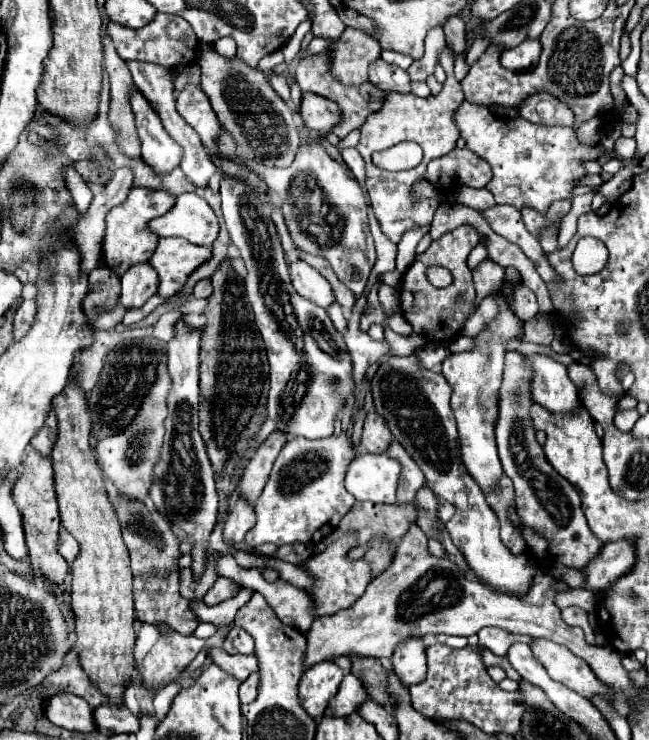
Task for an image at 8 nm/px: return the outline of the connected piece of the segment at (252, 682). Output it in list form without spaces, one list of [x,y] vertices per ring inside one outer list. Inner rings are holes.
[[[251,673],[239,687],[239,699],[241,703],[251,703],[257,697],[257,673]]]

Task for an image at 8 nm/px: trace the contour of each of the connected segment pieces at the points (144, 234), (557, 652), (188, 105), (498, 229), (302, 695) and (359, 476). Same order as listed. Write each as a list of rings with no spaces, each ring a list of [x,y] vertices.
[[[133,187],[129,191],[127,199],[109,211],[109,215],[105,217],[107,227],[105,227],[103,247],[101,247],[101,259],[113,273],[117,273],[121,277],[129,267],[133,267],[137,263],[145,263],[153,255],[153,249],[157,247],[157,235],[149,233],[149,229],[145,229],[145,225],[147,225],[147,221],[167,213],[167,209],[173,207],[173,201],[175,201],[175,197],[171,197],[165,191]]]
[[[533,639],[529,647],[553,681],[563,683],[565,687],[581,693],[587,699],[591,695],[603,695],[609,691],[607,685],[601,685],[601,681],[597,681],[589,665],[581,657],[573,655],[565,645],[551,643],[549,639]]]
[[[187,85],[179,95],[177,95],[177,111],[179,115],[199,133],[207,153],[211,157],[219,157],[215,149],[215,137],[219,133],[219,121],[217,115],[213,113],[209,99],[197,85]]]
[[[495,205],[493,209],[485,211],[485,217],[487,217],[487,221],[489,221],[489,225],[495,233],[503,235],[505,239],[519,245],[525,251],[525,255],[537,265],[537,271],[539,271],[543,281],[549,283],[549,281],[557,279],[553,269],[549,269],[549,263],[545,259],[545,253],[543,253],[539,241],[525,229],[521,213],[519,213],[517,207]]]
[[[321,661],[305,669],[305,673],[301,675],[299,687],[297,687],[301,707],[313,719],[319,719],[329,699],[335,697],[341,679],[343,679],[343,669],[335,665],[333,661]]]
[[[357,455],[345,475],[345,489],[357,501],[395,503],[395,489],[401,465],[383,455]]]

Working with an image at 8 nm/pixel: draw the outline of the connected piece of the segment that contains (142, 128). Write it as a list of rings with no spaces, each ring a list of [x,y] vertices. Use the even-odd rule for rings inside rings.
[[[133,93],[133,111],[143,143],[143,161],[159,175],[171,173],[183,159],[183,147],[167,135],[141,93]]]

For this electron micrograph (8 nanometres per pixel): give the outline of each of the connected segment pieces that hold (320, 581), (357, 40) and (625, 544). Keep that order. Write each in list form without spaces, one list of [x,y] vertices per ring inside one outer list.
[[[347,535],[347,537],[339,539],[337,543],[333,543],[331,547],[327,547],[323,553],[301,563],[309,573],[315,575],[315,585],[311,589],[311,597],[315,601],[315,615],[331,615],[331,613],[337,613],[339,609],[349,607],[353,601],[357,601],[357,597],[361,597],[361,593],[369,585],[369,581],[371,581],[369,563],[345,559],[347,551],[353,549],[355,545],[357,545],[355,535]]]
[[[345,27],[339,39],[329,41],[327,49],[329,73],[349,87],[369,83],[369,65],[381,55],[377,41],[353,27]]]
[[[619,541],[619,543],[607,543],[603,549],[593,557],[581,573],[585,573],[585,587],[593,589],[595,593],[605,589],[613,579],[623,575],[633,567],[633,545],[629,541]]]

